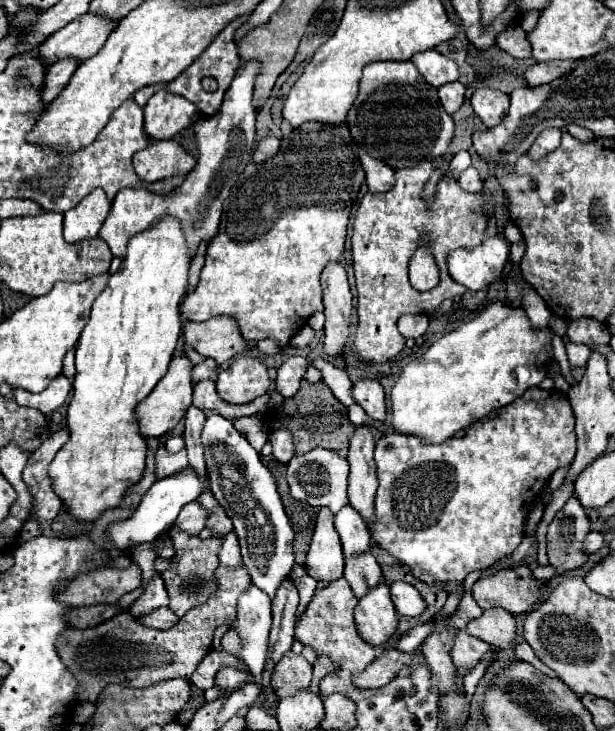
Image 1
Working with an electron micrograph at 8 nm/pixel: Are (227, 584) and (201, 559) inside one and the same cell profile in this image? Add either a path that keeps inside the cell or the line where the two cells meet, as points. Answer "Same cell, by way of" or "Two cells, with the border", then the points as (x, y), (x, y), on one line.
Two cells, with the border (179, 618), (184, 617), (189, 610), (192, 610), (192, 607), (205, 603), (208, 597), (217, 591), (214, 571), (220, 565)

